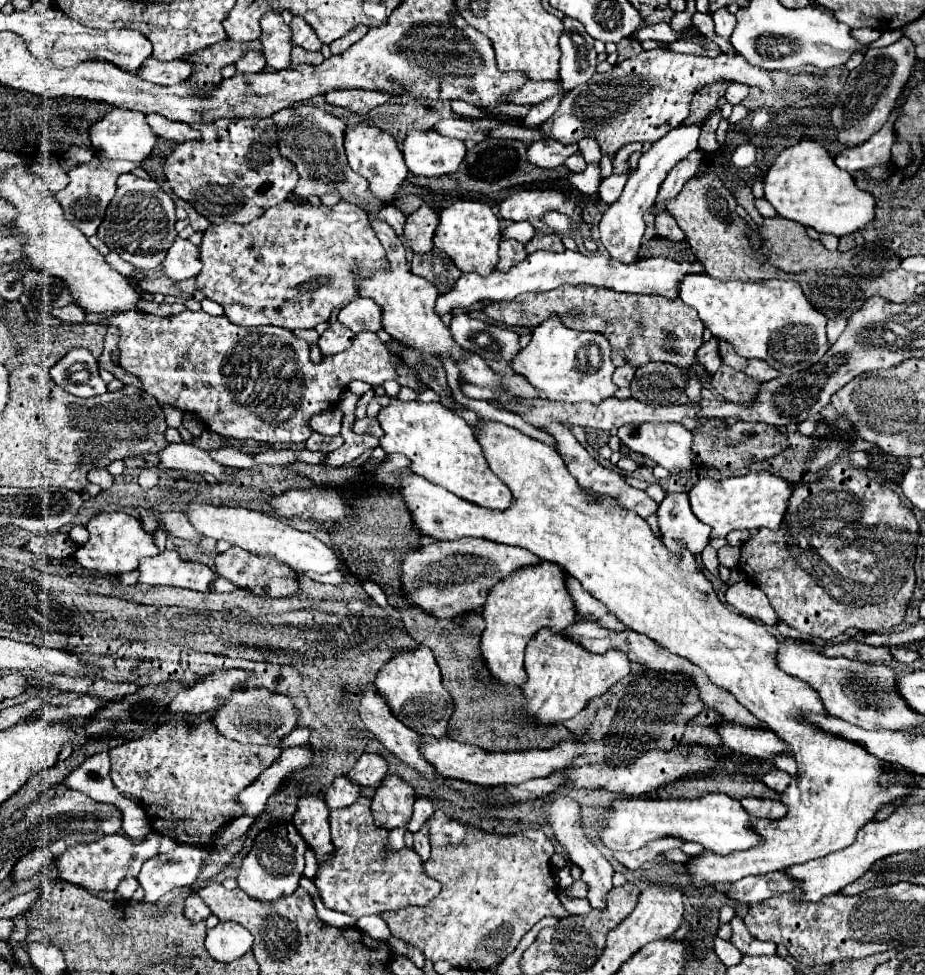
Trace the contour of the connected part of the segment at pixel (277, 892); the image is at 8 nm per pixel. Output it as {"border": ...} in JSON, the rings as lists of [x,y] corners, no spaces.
{"border":[[[282,823],[262,829],[254,839],[252,849],[242,859],[238,871],[238,887],[260,901],[274,901],[282,895],[294,893],[294,889],[298,887],[298,879],[304,871],[304,851],[306,843],[296,831],[294,823]]]}

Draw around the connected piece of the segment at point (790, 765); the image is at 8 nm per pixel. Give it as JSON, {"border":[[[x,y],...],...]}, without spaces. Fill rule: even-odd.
{"border":[[[776,755],[774,757],[774,761],[772,761],[778,769],[782,769],[782,771],[788,771],[790,775],[796,775],[796,761],[792,759],[792,757],[788,757],[788,755]]]}

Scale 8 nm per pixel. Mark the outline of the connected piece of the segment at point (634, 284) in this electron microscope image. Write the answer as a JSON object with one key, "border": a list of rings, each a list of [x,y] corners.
{"border":[[[536,251],[528,255],[522,263],[514,265],[508,273],[492,271],[488,277],[482,277],[478,273],[464,273],[454,287],[448,293],[438,295],[434,311],[438,315],[454,313],[456,309],[468,309],[474,303],[496,303],[496,301],[512,301],[522,293],[538,293],[538,291],[550,291],[556,289],[564,283],[568,285],[598,285],[598,287],[610,287],[616,291],[626,291],[626,293],[644,293],[644,295],[664,295],[668,299],[678,297],[676,283],[680,277],[688,273],[704,273],[704,267],[696,263],[676,263],[672,259],[664,257],[652,257],[652,259],[640,259],[636,263],[618,263],[612,261],[610,257],[602,255],[582,255],[578,251],[564,251],[564,253],[554,253],[554,251]]]}

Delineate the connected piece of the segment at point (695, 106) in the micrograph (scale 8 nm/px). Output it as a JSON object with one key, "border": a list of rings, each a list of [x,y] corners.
{"border":[[[718,81],[718,83],[698,89],[694,93],[694,99],[690,105],[690,119],[686,123],[698,123],[698,119],[706,119],[710,115],[710,111],[716,107],[718,99],[724,97],[724,91],[726,91],[724,81]]]}

